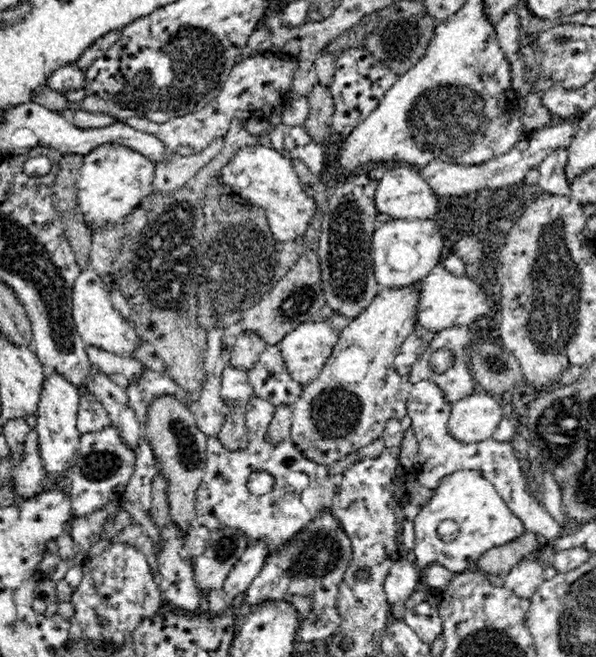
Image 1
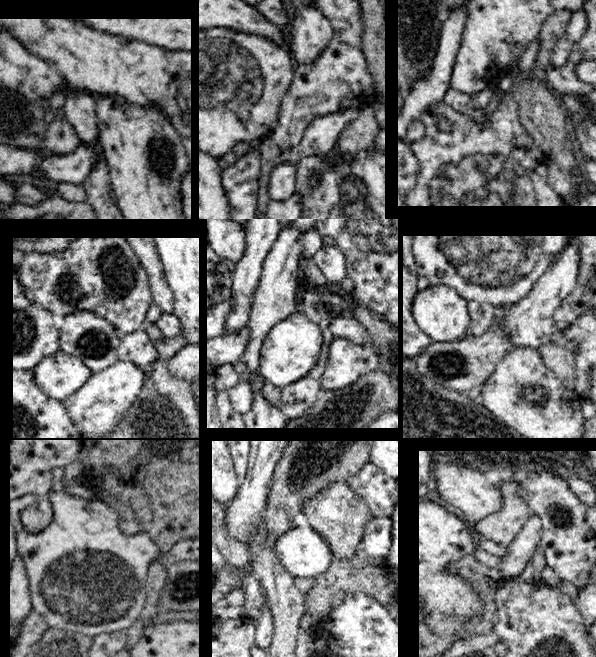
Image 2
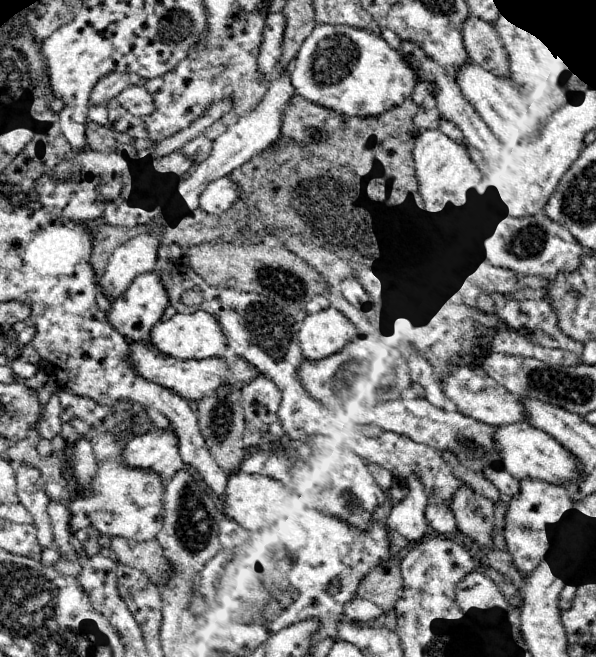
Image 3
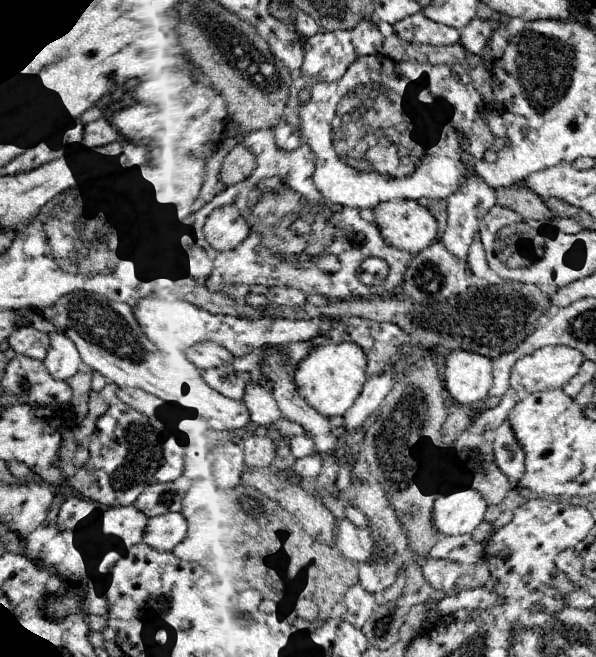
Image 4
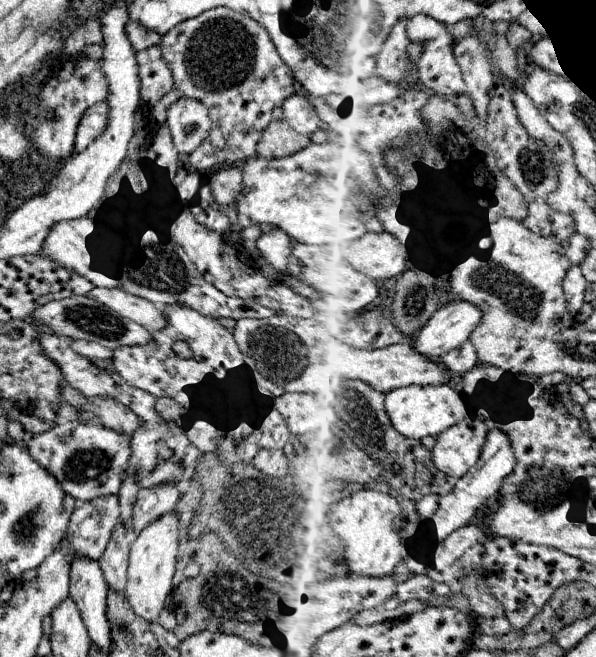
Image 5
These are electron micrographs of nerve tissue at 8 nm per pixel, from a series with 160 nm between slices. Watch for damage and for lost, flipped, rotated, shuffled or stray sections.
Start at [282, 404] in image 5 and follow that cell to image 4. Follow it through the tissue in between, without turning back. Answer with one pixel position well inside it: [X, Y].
[332, 375]

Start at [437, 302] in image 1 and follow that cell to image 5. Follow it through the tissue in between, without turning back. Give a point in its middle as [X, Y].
[446, 331]

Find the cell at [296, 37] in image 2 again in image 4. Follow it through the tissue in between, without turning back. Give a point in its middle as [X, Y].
[136, 120]

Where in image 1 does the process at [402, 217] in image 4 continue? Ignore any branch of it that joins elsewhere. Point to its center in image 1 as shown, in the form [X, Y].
[476, 416]

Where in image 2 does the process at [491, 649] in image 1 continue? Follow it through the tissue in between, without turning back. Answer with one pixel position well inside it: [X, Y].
[340, 78]

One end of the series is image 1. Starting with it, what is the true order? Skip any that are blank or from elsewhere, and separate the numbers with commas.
1, 5, 3, 2, 4

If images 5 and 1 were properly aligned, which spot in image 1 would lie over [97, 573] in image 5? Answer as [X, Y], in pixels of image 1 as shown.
[66, 377]

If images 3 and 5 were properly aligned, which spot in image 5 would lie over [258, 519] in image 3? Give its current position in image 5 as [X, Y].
[392, 235]

